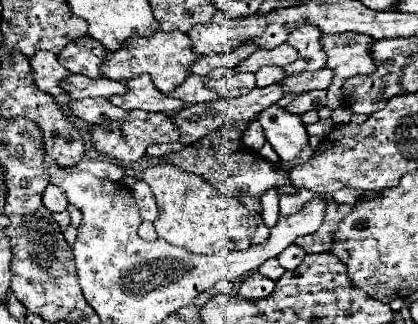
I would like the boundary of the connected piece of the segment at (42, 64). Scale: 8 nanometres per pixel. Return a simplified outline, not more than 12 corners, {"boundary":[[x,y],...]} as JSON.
{"boundary":[[36,52],[30,66],[36,84],[52,96],[66,96],[70,72],[56,54]]}

